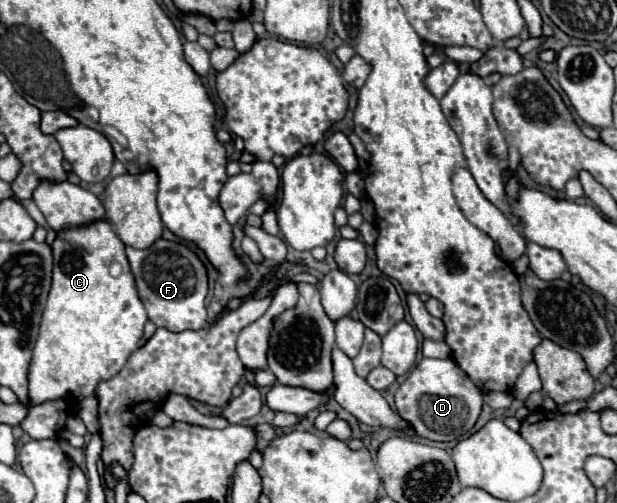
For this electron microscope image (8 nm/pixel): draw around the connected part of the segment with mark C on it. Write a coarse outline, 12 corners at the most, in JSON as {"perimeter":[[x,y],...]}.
{"perimeter":[[107,220],[57,232],[31,404],[95,394],[147,310]]}

